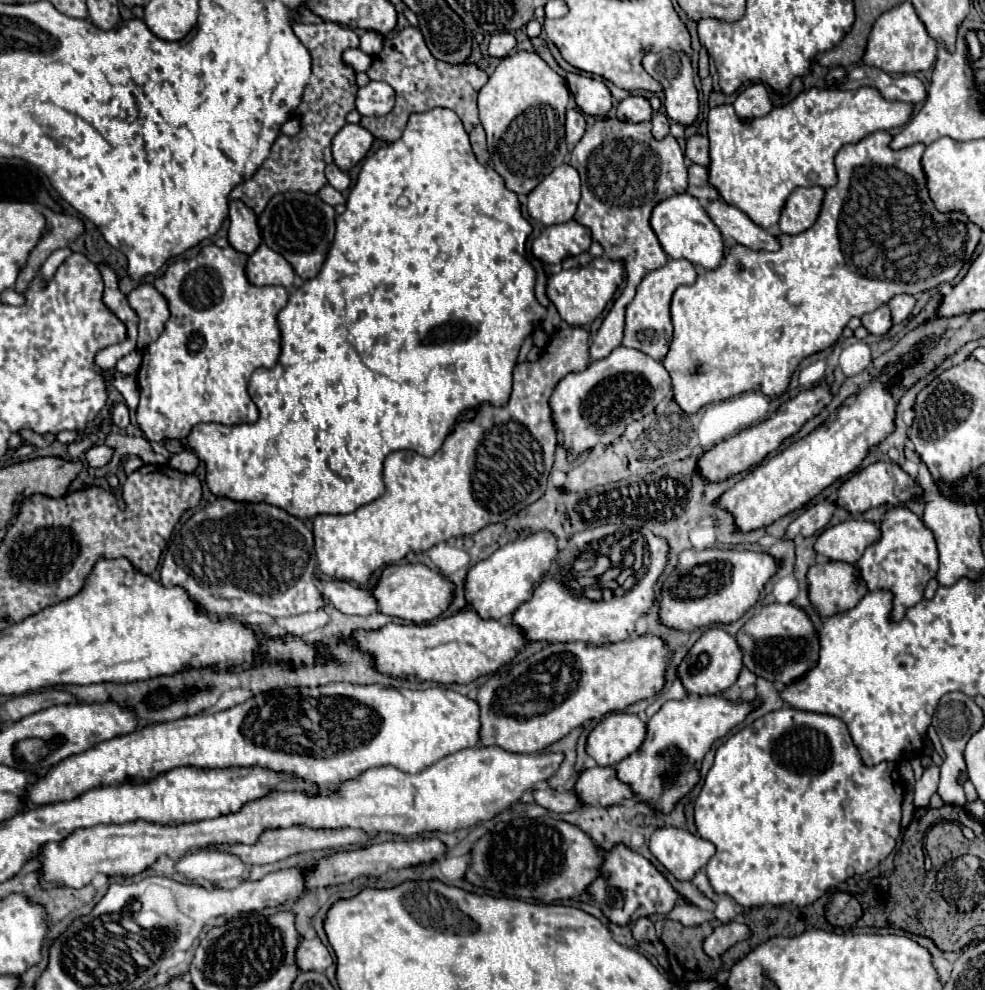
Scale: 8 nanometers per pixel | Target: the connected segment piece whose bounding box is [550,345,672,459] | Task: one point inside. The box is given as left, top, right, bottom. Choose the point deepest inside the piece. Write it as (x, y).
(592, 407)

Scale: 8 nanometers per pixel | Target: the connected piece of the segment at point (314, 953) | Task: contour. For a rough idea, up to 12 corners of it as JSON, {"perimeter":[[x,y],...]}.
{"perimeter":[[318,937],[300,943],[302,971],[326,971],[332,955]]}

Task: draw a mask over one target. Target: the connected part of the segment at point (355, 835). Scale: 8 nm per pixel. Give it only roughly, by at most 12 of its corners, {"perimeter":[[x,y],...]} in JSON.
{"perimeter":[[266,829],[252,845],[210,845],[248,865],[364,845],[362,829]]}

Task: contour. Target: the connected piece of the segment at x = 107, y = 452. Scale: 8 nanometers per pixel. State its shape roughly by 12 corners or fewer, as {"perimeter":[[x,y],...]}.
{"perimeter":[[106,445],[86,451],[90,467],[104,467],[112,457]]}

